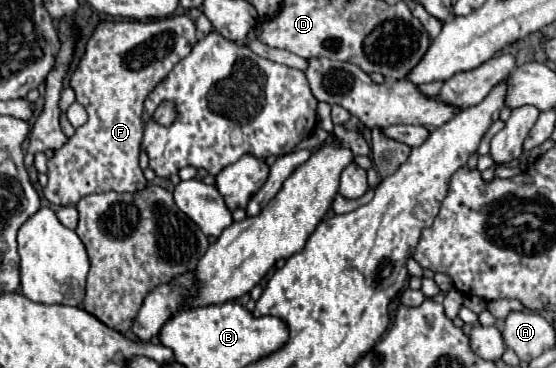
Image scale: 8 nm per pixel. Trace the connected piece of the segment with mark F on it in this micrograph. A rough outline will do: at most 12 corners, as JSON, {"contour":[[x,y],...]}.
{"contour":[[187,16],[101,22],[71,76],[87,122],[45,198],[139,192],[143,102],[191,52]]}

